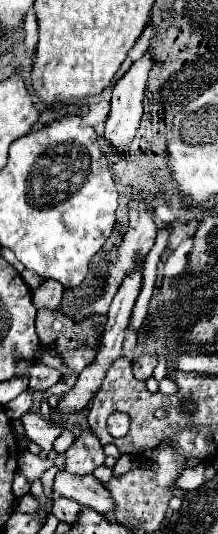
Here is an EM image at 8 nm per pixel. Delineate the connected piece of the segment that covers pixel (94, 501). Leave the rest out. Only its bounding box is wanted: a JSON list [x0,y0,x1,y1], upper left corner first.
[53,471,113,515]

